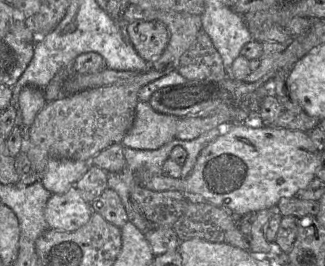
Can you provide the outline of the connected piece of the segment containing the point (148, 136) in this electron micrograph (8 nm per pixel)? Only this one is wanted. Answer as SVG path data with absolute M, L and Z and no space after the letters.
M138 102L132 127L123 138L124 147L156 150L175 138L180 118L156 113L147 102Z

